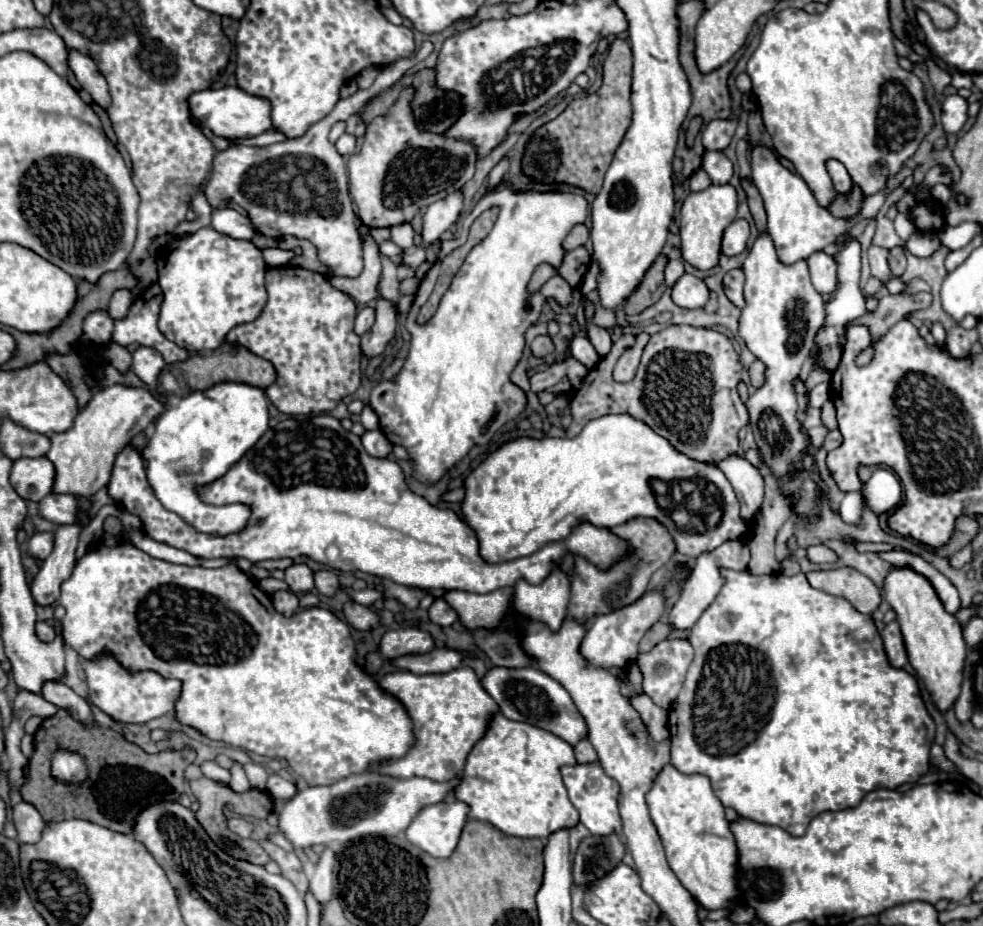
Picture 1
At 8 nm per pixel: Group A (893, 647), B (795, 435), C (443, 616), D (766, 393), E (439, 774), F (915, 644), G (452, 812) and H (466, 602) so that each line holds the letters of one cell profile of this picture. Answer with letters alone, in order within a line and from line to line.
A
B D
C
E
F
G
H

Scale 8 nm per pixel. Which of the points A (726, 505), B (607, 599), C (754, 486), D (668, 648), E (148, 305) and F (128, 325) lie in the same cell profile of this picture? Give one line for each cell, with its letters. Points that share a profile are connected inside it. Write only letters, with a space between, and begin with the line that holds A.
A
B
C
D
E F

